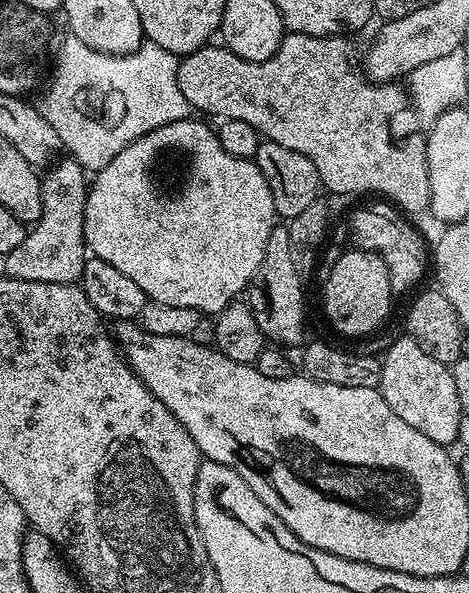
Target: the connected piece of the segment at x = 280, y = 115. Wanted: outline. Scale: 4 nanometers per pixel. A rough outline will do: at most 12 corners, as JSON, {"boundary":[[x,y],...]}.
{"boundary":[[345,36],[177,64],[194,111],[303,152],[333,194],[429,209],[409,95]]}

